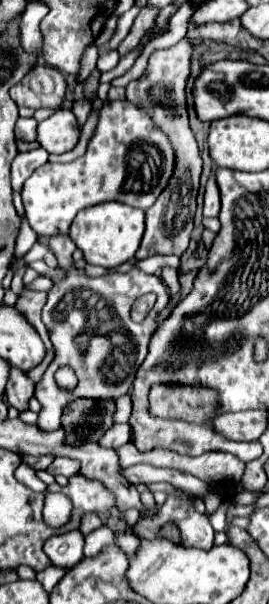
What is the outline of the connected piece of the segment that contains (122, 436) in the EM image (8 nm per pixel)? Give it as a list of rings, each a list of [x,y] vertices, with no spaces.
[[[122,423],[122,425],[114,425],[106,431],[106,435],[100,439],[102,447],[120,447],[124,443],[130,441],[130,425]]]

